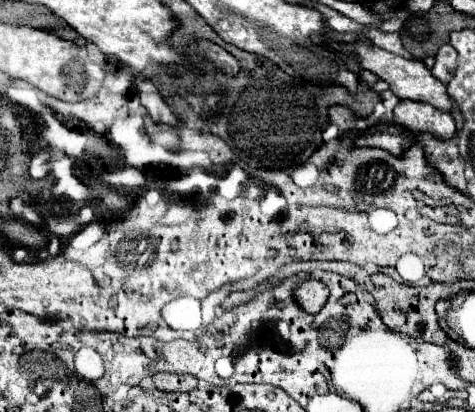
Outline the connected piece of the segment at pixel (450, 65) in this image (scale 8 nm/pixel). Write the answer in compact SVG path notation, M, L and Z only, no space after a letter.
M443 44L439 52L435 54L435 64L431 68L433 76L439 78L443 84L447 84L457 68L457 50L451 44Z

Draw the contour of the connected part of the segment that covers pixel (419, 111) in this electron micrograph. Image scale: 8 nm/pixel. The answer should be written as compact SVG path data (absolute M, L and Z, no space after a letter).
M413 100L399 102L395 108L395 122L411 132L427 132L441 140L453 138L455 134L453 116L423 102L413 102Z

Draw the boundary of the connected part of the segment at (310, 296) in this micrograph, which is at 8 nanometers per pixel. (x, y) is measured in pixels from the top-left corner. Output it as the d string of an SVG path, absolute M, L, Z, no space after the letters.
M307 280L295 288L295 300L311 314L319 312L321 306L327 302L327 288L319 280Z

